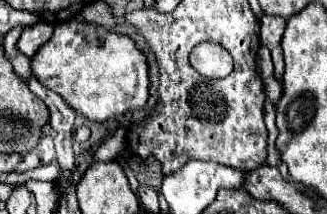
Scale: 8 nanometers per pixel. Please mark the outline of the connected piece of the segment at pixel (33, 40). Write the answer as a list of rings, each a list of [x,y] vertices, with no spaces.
[[[39,21],[39,23],[31,25],[31,27],[25,27],[25,31],[23,31],[17,47],[19,47],[19,51],[25,53],[27,57],[33,57],[33,55],[39,51],[39,47],[41,47],[43,43],[47,43],[47,39],[49,39],[51,35],[53,35],[53,25],[47,23],[47,21]]]

